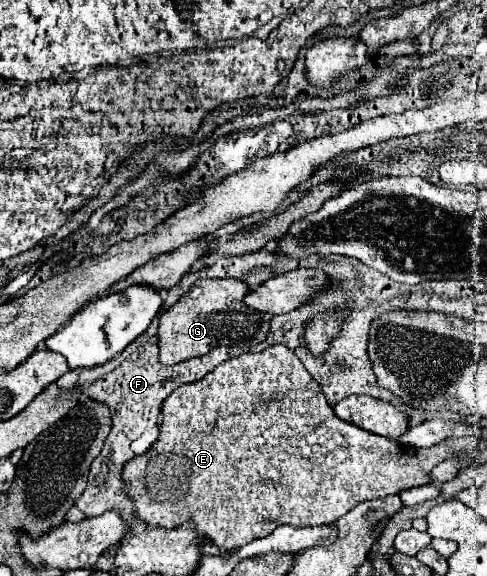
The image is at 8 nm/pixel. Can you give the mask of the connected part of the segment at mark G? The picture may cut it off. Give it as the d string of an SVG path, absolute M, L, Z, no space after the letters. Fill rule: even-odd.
M198 279L190 291L176 301L176 305L158 315L156 337L160 363L176 365L192 357L202 357L220 345L238 345L242 351L254 351L254 347L266 339L270 319L242 303L246 293L248 285L236 279Z

